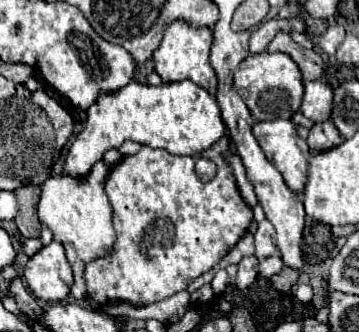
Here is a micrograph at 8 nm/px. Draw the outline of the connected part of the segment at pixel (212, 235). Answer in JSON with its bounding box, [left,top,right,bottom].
[84,137,252,307]

